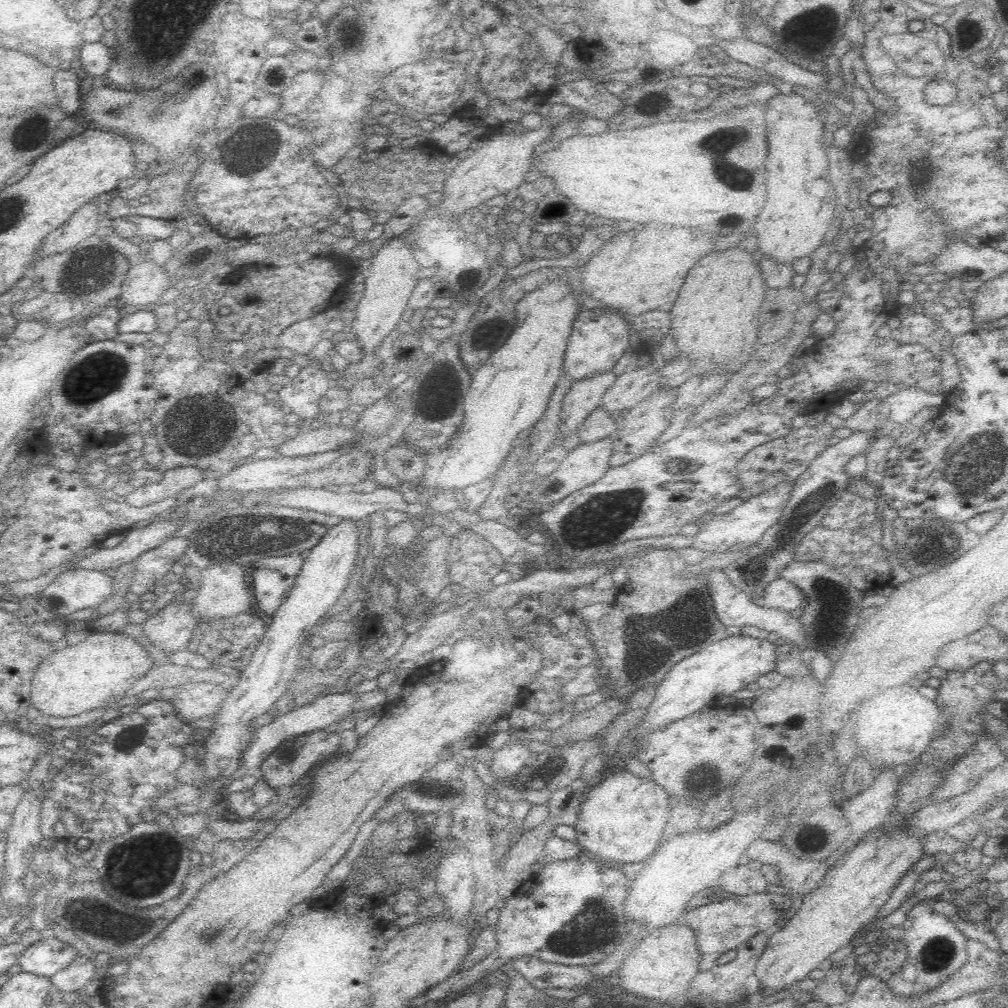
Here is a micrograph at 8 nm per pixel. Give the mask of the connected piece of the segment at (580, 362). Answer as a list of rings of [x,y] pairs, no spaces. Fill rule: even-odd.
[[[581,308],[578,311],[564,352],[564,358],[562,358],[562,371],[568,375],[572,384],[616,368],[618,360],[629,349],[632,349],[632,346],[628,346],[630,344],[628,332],[632,330],[632,326],[626,322],[628,320],[624,320],[620,311],[605,310],[605,308],[593,311]]]

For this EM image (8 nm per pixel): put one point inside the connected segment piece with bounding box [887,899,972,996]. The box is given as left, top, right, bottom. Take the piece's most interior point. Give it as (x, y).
(936, 945)

